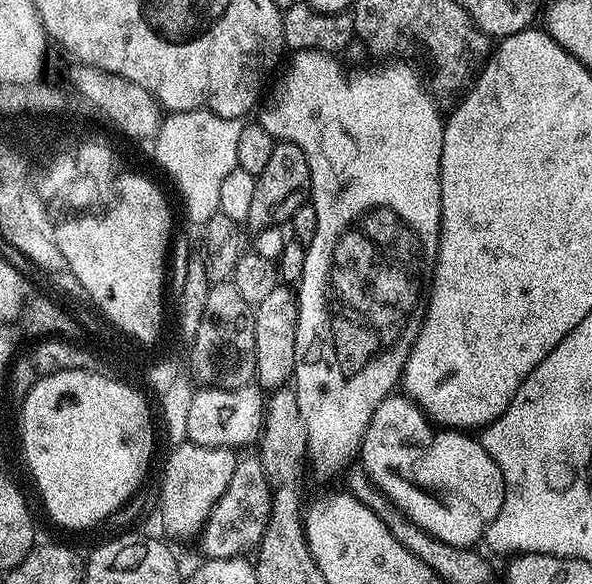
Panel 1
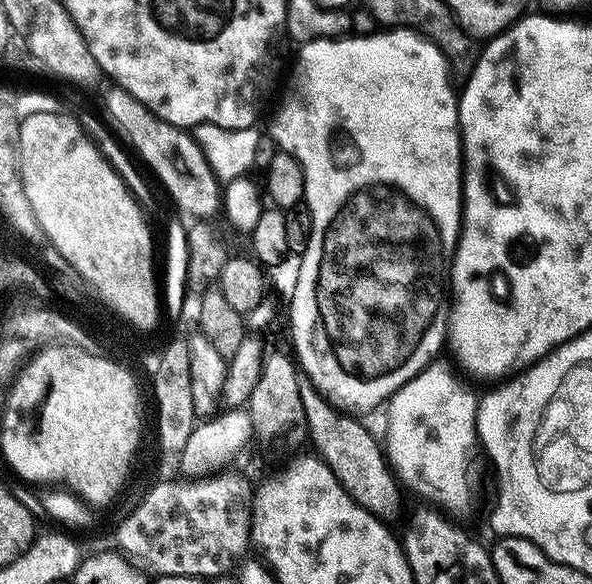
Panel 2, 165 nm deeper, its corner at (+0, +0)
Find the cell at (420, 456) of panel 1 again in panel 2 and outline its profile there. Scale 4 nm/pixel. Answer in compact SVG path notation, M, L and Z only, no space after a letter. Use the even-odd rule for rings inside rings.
M439 363L428 364L413 380L403 384L392 395L391 400L387 401L388 421L384 424L382 447L396 479L408 492L409 490L417 492L422 499L432 503L429 505L443 510L449 517L457 518L456 516L468 516L475 510L476 495L480 492L480 484L476 481L478 396L477 393L472 393L466 385L456 381L457 373L451 367L448 369L446 365Z

